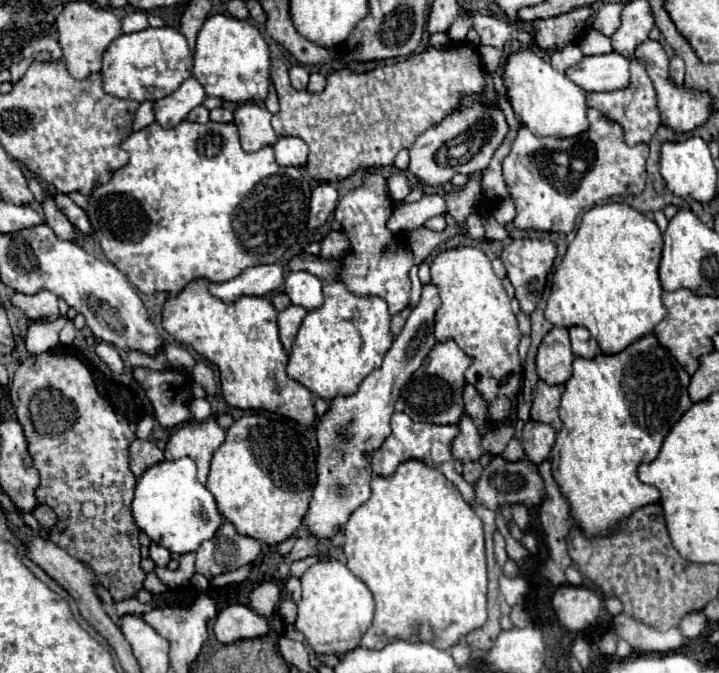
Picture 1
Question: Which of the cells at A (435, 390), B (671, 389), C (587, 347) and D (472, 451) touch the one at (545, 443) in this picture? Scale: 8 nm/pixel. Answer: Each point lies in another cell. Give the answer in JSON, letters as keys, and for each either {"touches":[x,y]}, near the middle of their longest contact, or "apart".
{"A":"apart","B":{"touches":[552,445]},"C":"apart","D":"apart"}

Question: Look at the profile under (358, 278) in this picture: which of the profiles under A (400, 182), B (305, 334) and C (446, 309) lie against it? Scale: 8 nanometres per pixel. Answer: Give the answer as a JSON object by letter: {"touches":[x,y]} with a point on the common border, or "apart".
{"A":{"touches":[388,191]},"B":{"touches":[367,294]},"C":"apart"}

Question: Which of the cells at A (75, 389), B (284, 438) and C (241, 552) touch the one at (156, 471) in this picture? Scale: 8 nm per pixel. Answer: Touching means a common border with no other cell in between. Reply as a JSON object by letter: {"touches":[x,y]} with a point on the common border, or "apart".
{"A":{"touches":[131,507]},"B":{"touches":[216,501]},"C":{"touches":[212,537]}}

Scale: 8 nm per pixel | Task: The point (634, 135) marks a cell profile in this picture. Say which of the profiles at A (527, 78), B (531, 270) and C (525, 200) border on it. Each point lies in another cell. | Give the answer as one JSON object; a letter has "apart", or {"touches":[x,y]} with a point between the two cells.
{"A":{"touches":[586,100]},"B":"apart","C":{"touches":[620,126]}}

